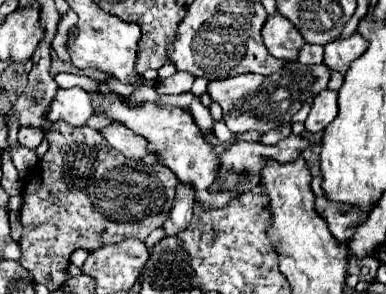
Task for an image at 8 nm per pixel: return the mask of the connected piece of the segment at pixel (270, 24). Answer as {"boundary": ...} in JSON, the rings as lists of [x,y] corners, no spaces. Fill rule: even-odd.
{"boundary":[[[269,16],[261,34],[271,56],[279,60],[297,60],[299,48],[303,46],[303,36],[299,36],[299,32],[295,32],[295,26],[283,20],[283,16]]]}

